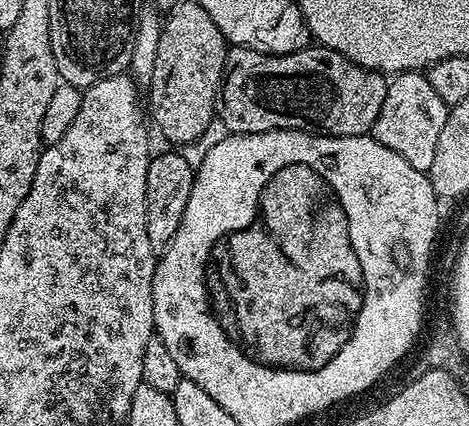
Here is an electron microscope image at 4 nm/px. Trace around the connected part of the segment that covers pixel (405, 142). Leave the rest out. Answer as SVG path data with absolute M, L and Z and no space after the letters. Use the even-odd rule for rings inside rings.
M403 71L394 74L388 80L389 88L383 97L383 109L379 109L379 117L375 117L372 138L378 139L387 149L399 153L407 165L426 173L431 169L431 161L435 161L435 145L439 145L439 133L443 133L443 125L449 116L449 107L431 89L428 74L421 71Z

